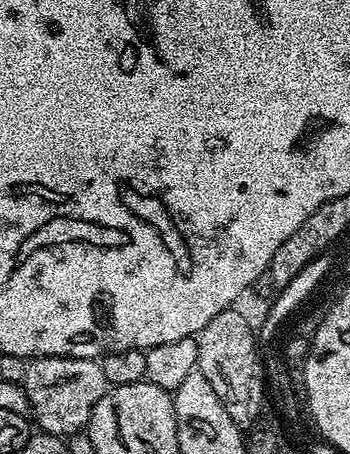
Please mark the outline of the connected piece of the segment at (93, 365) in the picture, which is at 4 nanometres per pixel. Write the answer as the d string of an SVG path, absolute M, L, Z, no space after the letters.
M44 355L31 360L22 386L35 426L45 435L61 437L81 434L87 428L94 405L102 401L109 389L97 360L75 359L69 355Z

